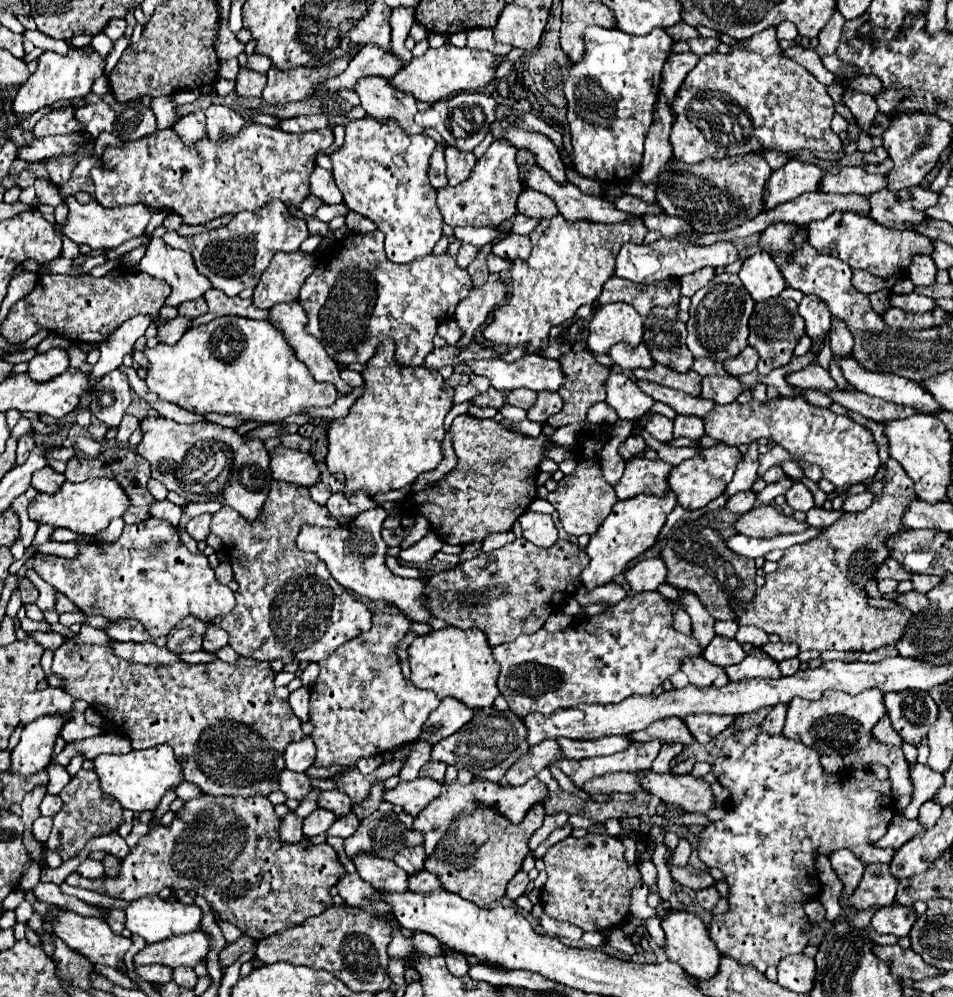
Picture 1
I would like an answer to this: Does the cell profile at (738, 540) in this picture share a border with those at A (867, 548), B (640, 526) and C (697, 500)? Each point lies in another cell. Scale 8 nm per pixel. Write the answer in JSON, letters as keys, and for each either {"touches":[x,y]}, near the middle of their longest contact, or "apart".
{"A":{"touches":[804,542]},"B":"apart","C":"apart"}

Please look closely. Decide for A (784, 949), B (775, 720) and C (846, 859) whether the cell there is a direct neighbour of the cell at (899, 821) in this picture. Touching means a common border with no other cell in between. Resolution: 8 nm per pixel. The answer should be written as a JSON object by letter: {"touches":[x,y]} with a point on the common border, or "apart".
{"A":{"touches":[885,833]},"B":"apart","C":"apart"}

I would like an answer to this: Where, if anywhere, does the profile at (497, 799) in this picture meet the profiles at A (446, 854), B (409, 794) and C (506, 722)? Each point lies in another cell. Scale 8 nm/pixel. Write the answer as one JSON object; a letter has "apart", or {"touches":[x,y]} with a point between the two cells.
{"A":{"touches":[489,807]},"B":{"touches":[431,801]},"C":{"touches":[489,779]}}

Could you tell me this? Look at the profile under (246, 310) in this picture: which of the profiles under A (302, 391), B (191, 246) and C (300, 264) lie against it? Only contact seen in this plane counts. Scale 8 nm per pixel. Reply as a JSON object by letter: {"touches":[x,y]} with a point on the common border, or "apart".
{"A":{"touches":[228,315]},"B":{"touches":[225,293]},"C":{"touches":[257,306]}}

